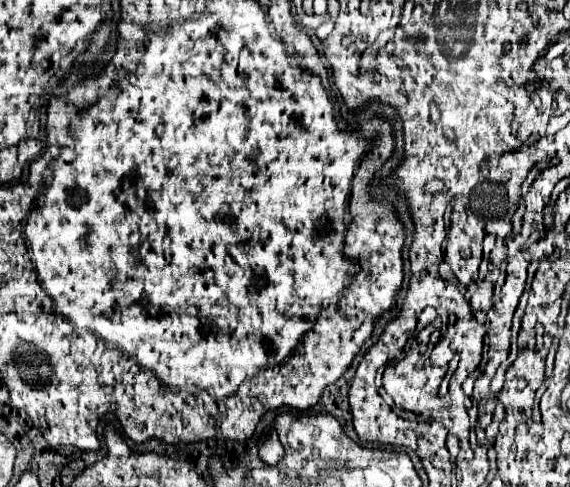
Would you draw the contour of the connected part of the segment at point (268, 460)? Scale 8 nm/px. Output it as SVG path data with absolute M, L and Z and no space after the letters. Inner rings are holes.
M275 430L267 432L263 444L259 446L259 458L261 458L265 464L277 464L277 462L283 458L283 454L285 454L285 450L283 450L283 446L281 446L281 442L279 442L277 432L275 432Z

